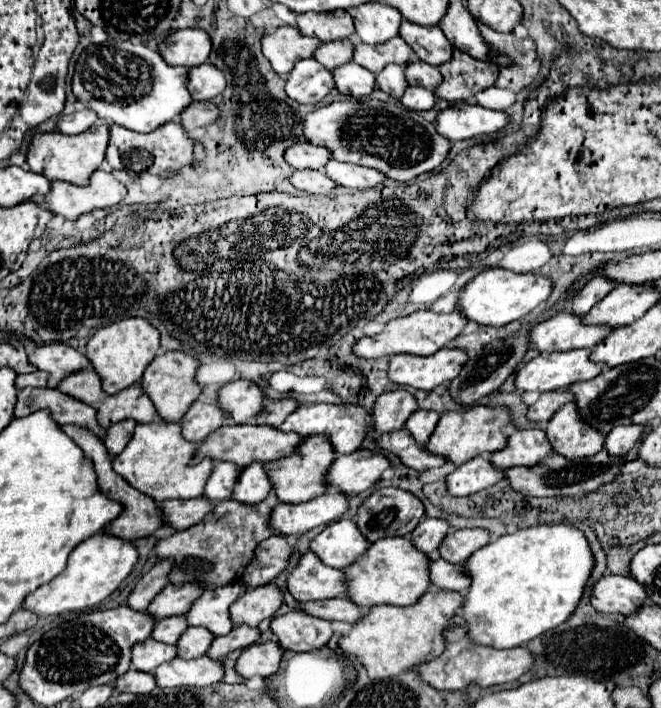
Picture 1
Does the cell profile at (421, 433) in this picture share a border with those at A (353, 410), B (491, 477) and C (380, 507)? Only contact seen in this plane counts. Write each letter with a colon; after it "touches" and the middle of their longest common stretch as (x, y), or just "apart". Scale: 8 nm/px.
A: apart
B: apart
C: apart

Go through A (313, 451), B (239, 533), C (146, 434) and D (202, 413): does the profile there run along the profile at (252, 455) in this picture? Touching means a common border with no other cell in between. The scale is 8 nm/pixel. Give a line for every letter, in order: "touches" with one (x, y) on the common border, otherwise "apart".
A: touches (287, 455)
B: apart
C: touches (202, 458)
D: touches (215, 430)

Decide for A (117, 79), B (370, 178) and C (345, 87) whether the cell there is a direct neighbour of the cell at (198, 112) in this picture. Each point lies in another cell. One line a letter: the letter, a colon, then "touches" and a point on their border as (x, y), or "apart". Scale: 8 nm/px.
A: touches (185, 107)
B: apart
C: apart

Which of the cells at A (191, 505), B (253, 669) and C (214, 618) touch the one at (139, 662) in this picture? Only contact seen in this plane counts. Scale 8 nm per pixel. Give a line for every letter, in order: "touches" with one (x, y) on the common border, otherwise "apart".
A: apart
B: apart
C: apart

